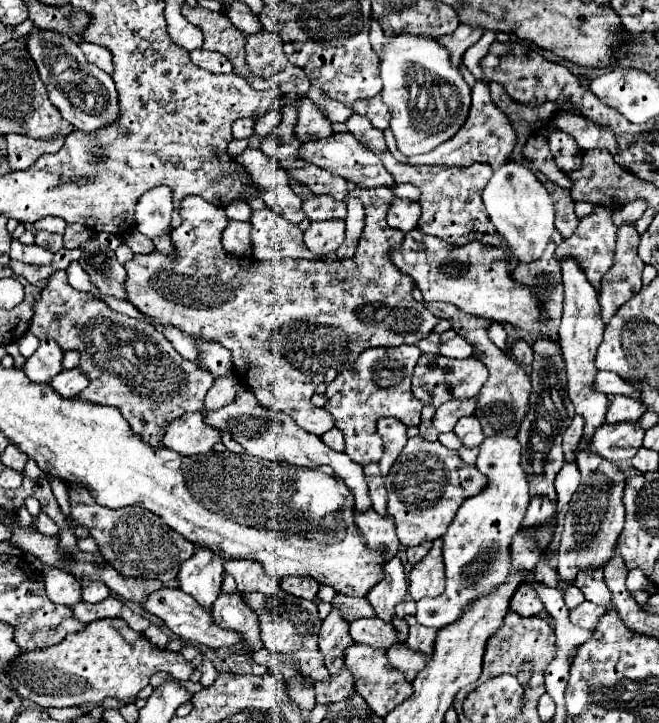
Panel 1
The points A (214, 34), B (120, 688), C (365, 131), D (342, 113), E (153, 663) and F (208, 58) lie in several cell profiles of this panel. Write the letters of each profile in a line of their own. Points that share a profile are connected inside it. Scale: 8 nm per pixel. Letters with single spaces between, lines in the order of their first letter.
A
B E
C
D
F

